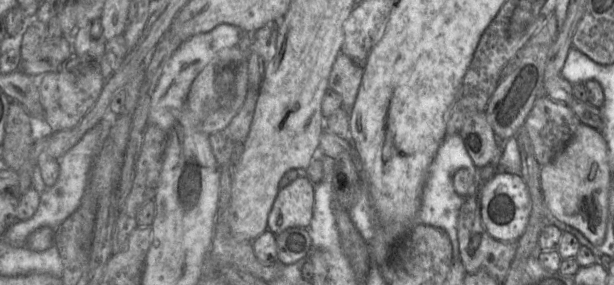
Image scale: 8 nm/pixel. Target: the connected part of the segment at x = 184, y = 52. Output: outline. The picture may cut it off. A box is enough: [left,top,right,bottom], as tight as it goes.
[148,24,242,133]

